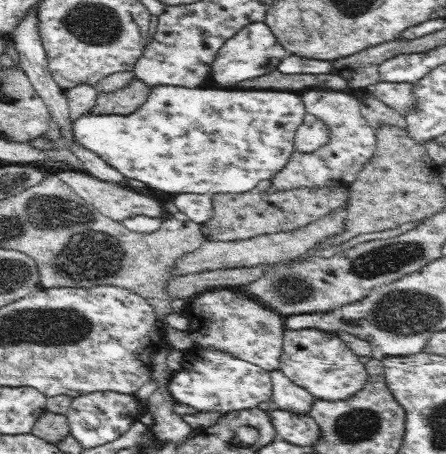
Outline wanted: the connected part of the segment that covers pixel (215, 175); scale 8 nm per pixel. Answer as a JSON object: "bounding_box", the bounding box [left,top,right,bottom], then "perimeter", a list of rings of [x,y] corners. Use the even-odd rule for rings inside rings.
{"bounding_box":[72,84,307,196],"perimeter":[[[160,84],[158,87],[149,86],[149,89],[150,92],[148,92],[144,105],[141,105],[140,109],[136,109],[134,113],[128,115],[100,115],[94,114],[94,112],[86,112],[73,121],[72,130],[74,130],[74,136],[81,145],[96,152],[108,165],[112,165],[114,169],[117,169],[126,177],[144,181],[150,189],[158,189],[162,193],[175,195],[179,193],[197,193],[213,196],[218,193],[246,193],[252,191],[258,183],[269,180],[270,177],[274,176],[276,172],[279,172],[287,164],[288,157],[295,151],[293,140],[295,131],[307,114],[304,105],[302,105],[302,99],[298,95],[294,95],[294,93],[284,93],[284,91],[226,91],[226,89],[198,86],[189,88],[164,84]]]}

